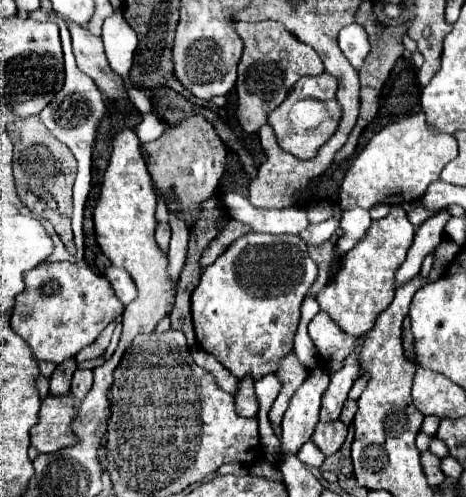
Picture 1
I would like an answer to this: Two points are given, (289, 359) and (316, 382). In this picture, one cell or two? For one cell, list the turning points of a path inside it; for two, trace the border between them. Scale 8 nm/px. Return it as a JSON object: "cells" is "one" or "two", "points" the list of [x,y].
{"cells":"two","points":[[280,426],[290,398],[307,380],[310,370]]}

